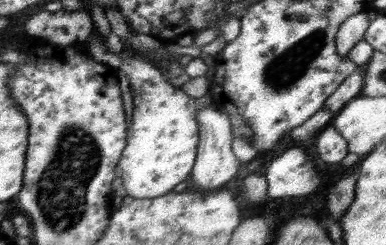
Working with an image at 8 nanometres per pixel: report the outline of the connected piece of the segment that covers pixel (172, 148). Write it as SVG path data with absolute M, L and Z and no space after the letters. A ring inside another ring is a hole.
M120 56L121 65L119 70L125 73L129 79L130 89L133 97L133 118L131 127L126 131L126 145L118 162L119 175L123 179L123 189L128 197L135 199L151 199L169 194L176 185L186 181L193 170L198 145L197 110L203 106L212 104L212 98L207 94L199 98L191 98L183 93L179 87L170 84L161 70L150 62Z

